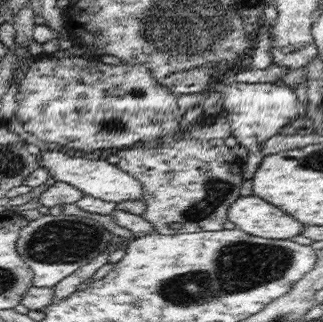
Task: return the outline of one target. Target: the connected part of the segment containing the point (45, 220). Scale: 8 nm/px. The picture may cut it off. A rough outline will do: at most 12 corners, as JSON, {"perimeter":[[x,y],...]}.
{"perimeter":[[47,214],[21,228],[16,251],[33,286],[54,288],[104,253],[93,218]]}

